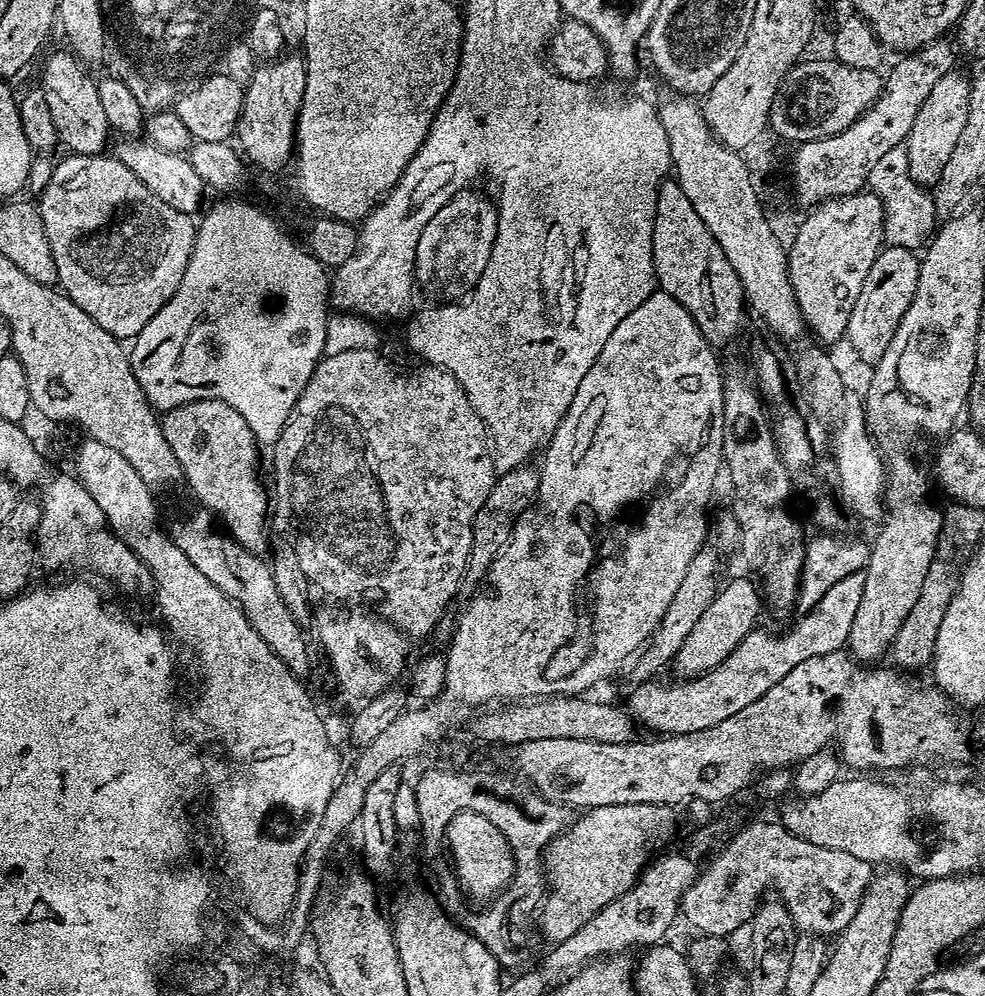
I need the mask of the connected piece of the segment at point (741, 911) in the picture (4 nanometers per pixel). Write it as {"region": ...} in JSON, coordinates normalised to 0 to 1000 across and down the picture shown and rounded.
{"region":[[[763,823],[756,831],[748,830],[718,867],[719,872],[716,870],[710,877],[708,884],[694,898],[692,920],[708,932],[708,937],[732,942],[739,942],[746,932],[754,933],[762,925],[780,891],[794,896],[792,903],[801,914],[811,935],[831,940],[852,939],[870,917],[878,894],[881,893],[887,879],[886,868],[877,862],[861,857],[857,853],[844,853],[818,845],[817,842],[802,837],[795,827],[788,823]]]}

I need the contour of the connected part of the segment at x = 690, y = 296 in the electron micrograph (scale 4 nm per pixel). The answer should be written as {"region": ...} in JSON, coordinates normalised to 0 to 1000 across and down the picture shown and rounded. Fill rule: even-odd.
{"region":[[[682,179],[675,180],[668,191],[662,232],[662,262],[669,292],[680,295],[680,299],[687,301],[698,312],[720,345],[739,345],[750,335],[751,328],[755,325],[755,313],[757,314],[753,283],[749,275],[745,275],[745,267],[741,267],[737,255],[733,255],[733,247],[725,243],[725,235],[717,231],[717,223],[709,219],[701,199],[692,195],[692,187],[688,187]]]}

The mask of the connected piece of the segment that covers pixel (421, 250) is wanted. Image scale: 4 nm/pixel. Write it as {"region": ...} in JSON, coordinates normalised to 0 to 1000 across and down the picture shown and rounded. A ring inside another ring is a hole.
{"region":[[[460,192],[454,198],[456,201],[440,212],[439,220],[424,241],[421,284],[425,292],[427,289],[428,292],[444,297],[444,302],[447,303],[463,303],[474,297],[485,279],[489,279],[493,263],[497,263],[497,251],[502,247],[506,231],[504,207],[489,194],[479,192]]]}

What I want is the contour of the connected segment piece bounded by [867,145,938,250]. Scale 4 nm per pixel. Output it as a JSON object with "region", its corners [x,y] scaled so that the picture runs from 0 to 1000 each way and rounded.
{"region":[[[917,146],[907,149],[903,154],[898,154],[893,162],[890,162],[890,165],[883,171],[880,188],[896,205],[898,244],[903,248],[935,250],[949,232],[952,214],[949,200],[926,180],[921,153]]]}

